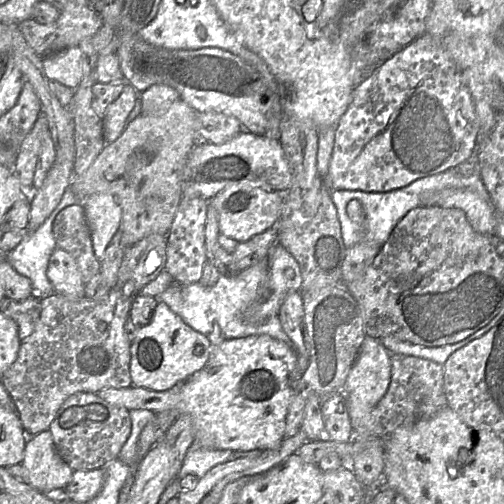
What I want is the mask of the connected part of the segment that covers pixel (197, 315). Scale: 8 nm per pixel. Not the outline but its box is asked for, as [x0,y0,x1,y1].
[154,257,292,346]

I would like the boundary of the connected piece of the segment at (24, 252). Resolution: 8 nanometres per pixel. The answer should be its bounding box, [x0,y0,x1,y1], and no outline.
[5,188,83,299]

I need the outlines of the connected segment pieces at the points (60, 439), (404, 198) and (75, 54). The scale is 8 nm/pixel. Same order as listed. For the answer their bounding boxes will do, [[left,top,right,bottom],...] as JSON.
[[48,392,131,471],[328,169,490,248],[42,47,81,90]]

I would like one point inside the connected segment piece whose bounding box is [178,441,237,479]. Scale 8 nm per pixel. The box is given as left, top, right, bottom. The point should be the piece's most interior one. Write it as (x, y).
(198, 461)

